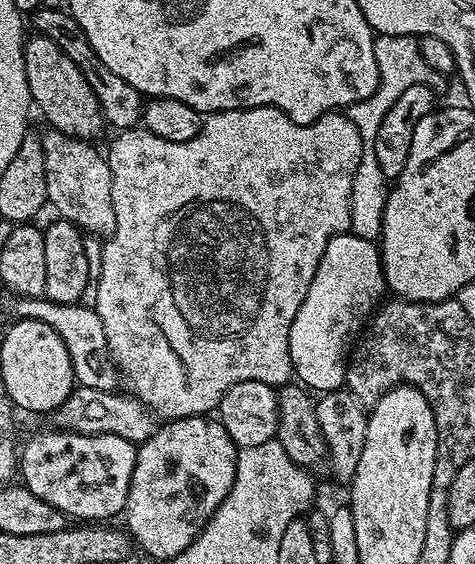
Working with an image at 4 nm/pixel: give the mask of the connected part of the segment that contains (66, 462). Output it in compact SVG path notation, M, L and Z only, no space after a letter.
M51 429L36 435L18 455L23 486L72 521L112 521L128 505L137 444L113 435L79 435Z

